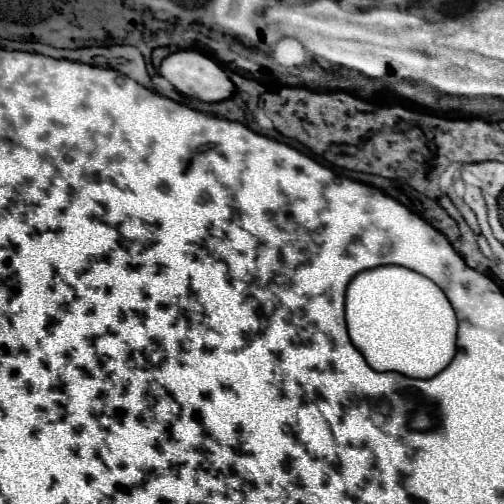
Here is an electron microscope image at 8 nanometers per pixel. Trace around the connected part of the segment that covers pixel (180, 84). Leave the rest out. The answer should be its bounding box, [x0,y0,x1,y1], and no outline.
[160,49,236,103]

